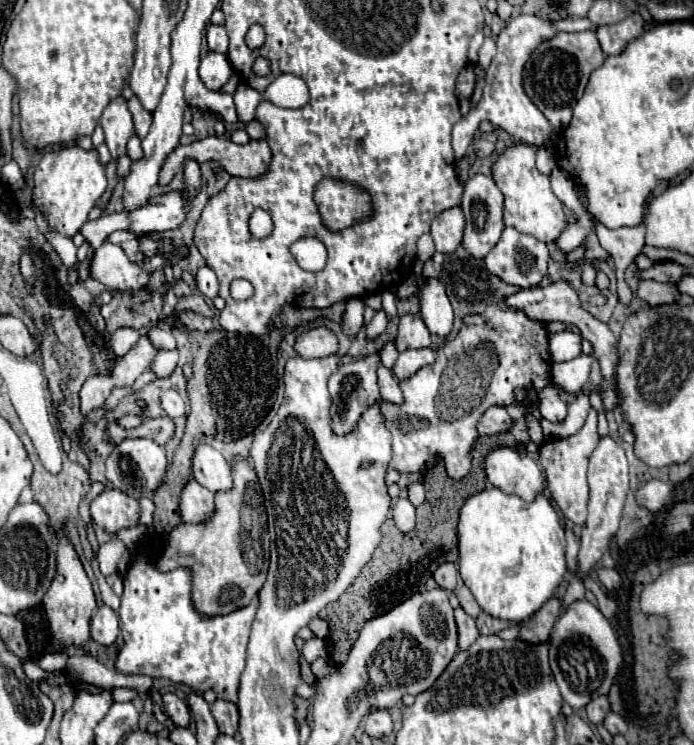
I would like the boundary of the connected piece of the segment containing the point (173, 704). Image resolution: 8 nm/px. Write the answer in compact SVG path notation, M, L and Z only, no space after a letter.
M164 693L162 699L164 699L164 709L166 709L168 717L174 721L174 725L176 727L188 727L188 723L190 723L188 705L180 697L176 697L174 693Z

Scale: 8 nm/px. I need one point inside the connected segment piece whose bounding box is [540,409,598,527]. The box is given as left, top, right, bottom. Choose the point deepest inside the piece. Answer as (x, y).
(564, 461)

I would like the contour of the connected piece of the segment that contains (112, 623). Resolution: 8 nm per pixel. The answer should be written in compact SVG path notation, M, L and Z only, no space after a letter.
M100 605L90 619L90 635L102 645L112 645L118 635L118 615L108 607Z

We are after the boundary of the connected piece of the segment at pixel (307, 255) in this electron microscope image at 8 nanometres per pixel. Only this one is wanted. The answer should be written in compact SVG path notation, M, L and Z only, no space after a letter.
M316 237L298 239L296 243L292 243L290 251L298 265L306 271L320 271L326 265L326 247Z

